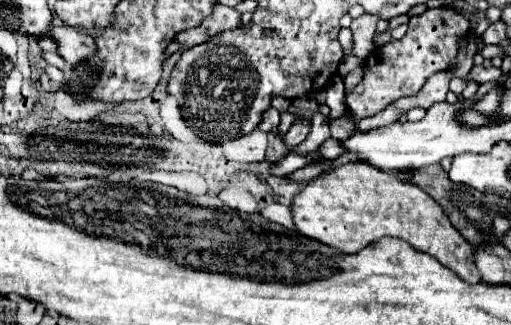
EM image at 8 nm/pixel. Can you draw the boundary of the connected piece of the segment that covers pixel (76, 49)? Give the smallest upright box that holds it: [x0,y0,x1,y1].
[49,25,95,65]

